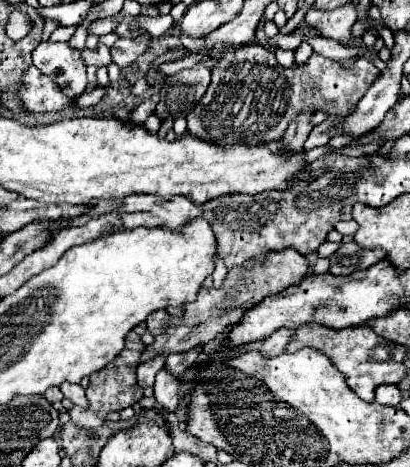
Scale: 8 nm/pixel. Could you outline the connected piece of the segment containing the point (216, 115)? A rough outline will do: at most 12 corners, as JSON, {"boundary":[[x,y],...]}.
{"boundary":[[261,44],[215,58],[187,114],[219,146],[281,140],[307,108],[345,116],[379,78],[311,54]]}

